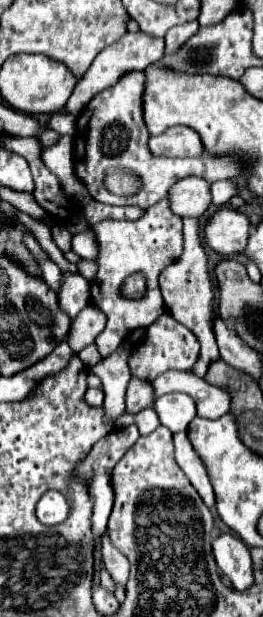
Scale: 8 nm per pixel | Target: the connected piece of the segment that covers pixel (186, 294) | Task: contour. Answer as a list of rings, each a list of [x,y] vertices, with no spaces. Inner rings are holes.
[[[183,218],[183,236],[185,236],[185,248],[179,260],[175,260],[171,266],[167,266],[159,276],[161,294],[167,306],[167,314],[173,316],[179,324],[187,326],[199,340],[199,362],[195,366],[209,366],[211,362],[219,360],[219,348],[215,344],[215,334],[211,330],[211,318],[217,316],[215,312],[215,296],[213,296],[213,280],[207,266],[207,254],[203,250],[203,242],[199,236],[199,220],[195,218]]]

